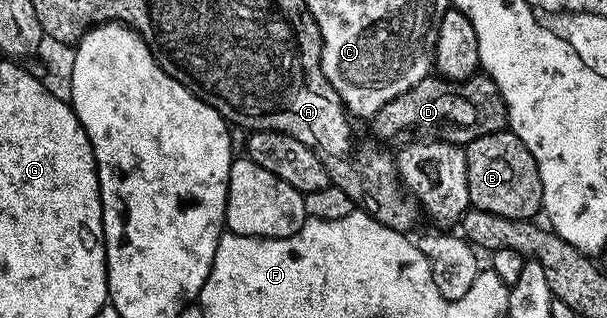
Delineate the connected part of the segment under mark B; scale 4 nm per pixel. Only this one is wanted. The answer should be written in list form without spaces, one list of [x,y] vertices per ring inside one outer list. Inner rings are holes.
[[[510,129],[493,132],[468,142],[467,179],[469,200],[477,210],[484,210],[493,216],[505,216],[509,220],[531,220],[543,209],[543,185],[537,168],[537,160],[521,144],[521,140]]]

